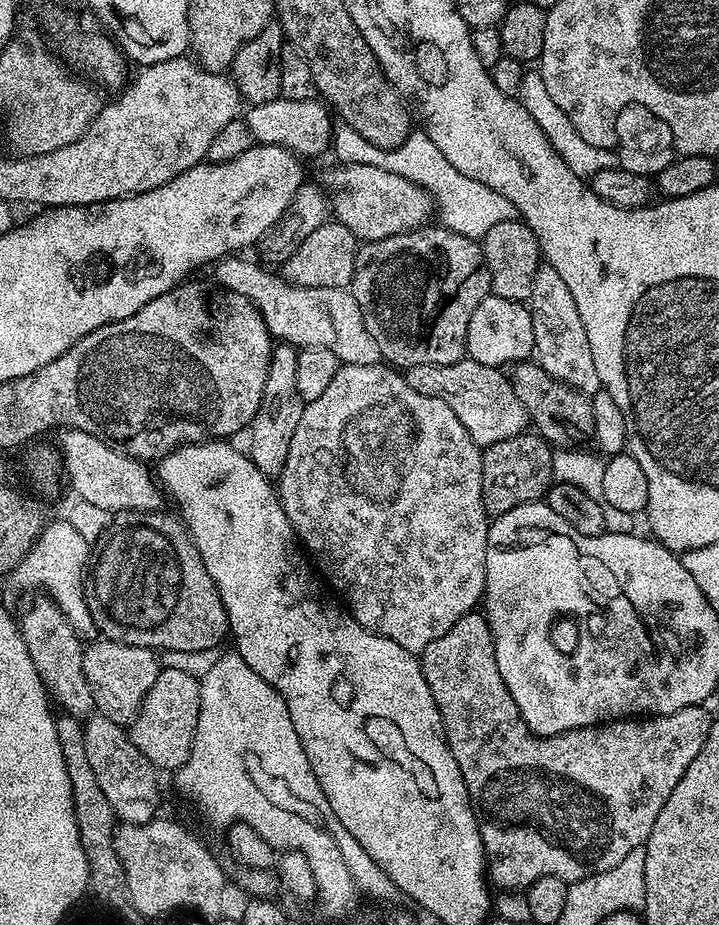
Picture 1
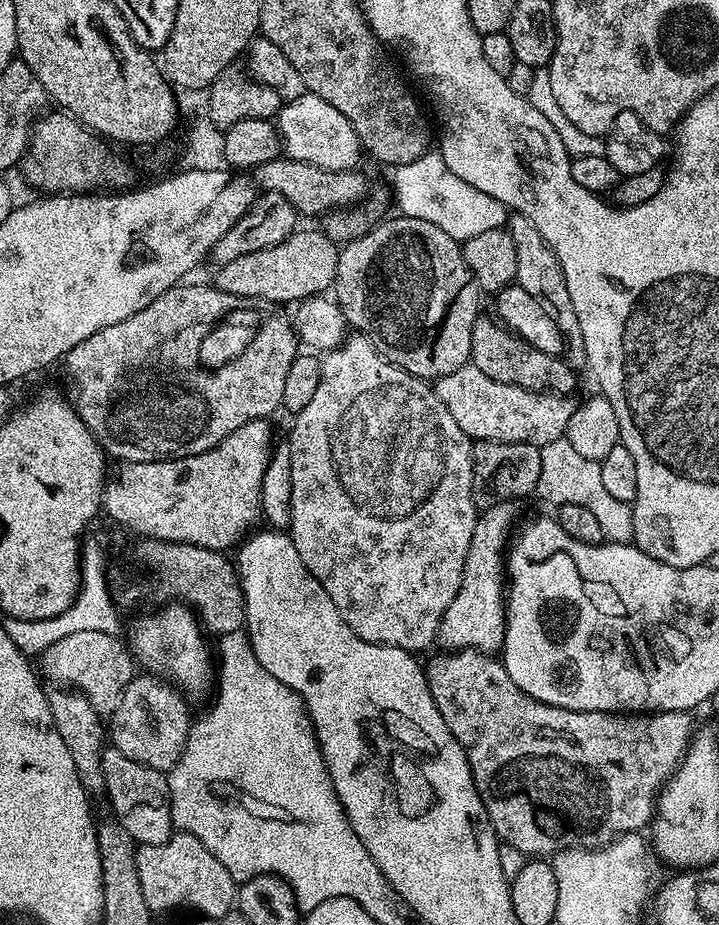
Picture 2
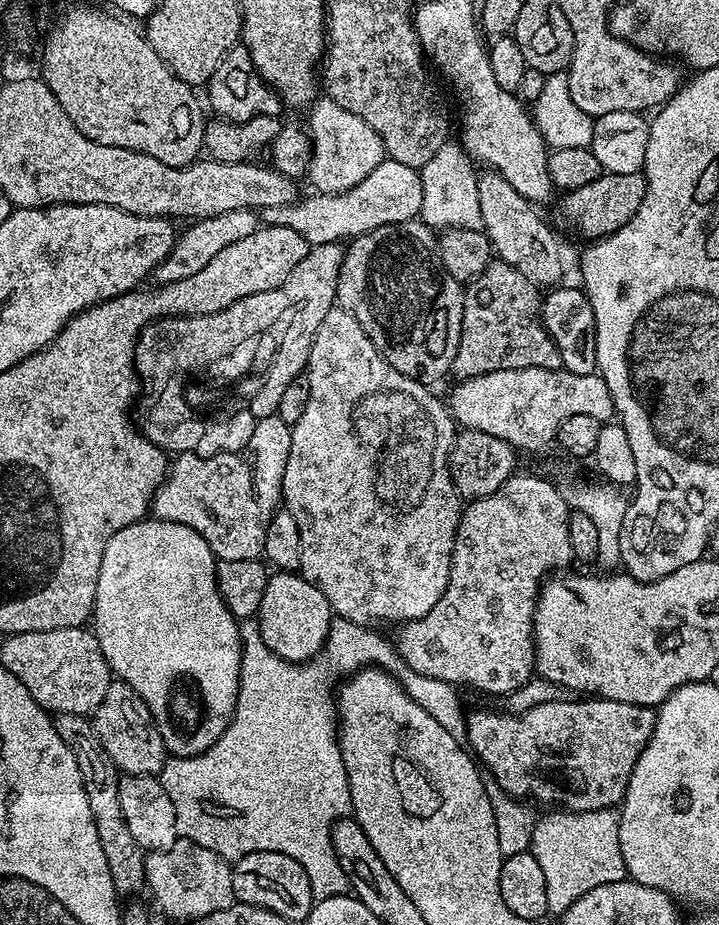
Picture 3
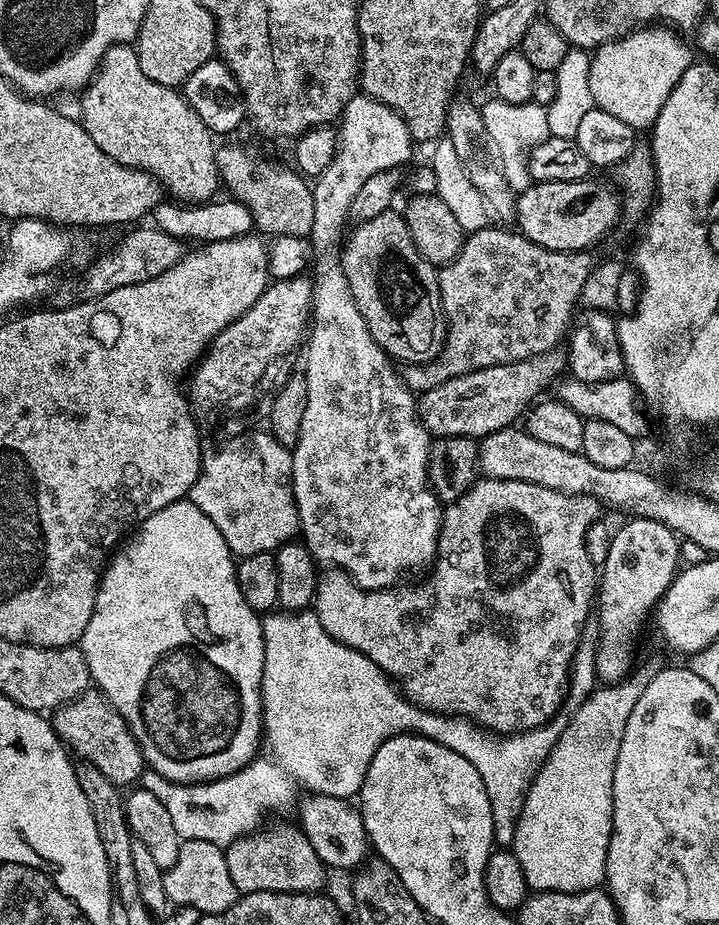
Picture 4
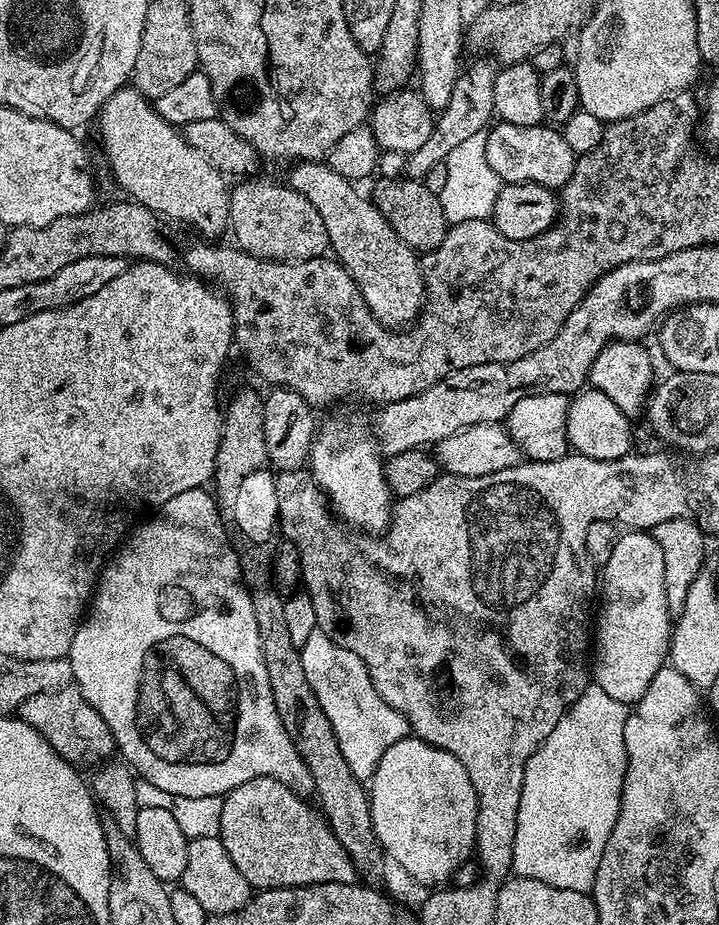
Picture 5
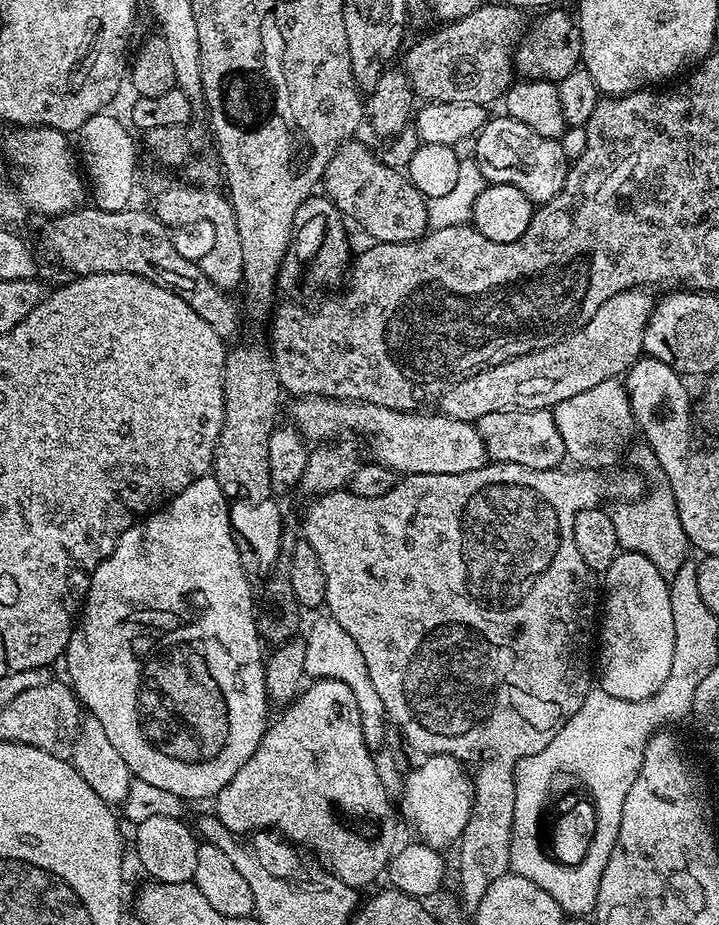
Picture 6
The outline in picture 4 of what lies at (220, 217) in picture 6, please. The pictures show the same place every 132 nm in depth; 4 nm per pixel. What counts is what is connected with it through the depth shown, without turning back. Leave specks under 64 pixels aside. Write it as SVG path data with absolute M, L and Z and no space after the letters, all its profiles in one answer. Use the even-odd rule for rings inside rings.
M115 44L109 48L82 95L81 106L92 108L90 131L94 142L98 142L99 148L106 150L114 162L150 173L167 193L169 191L172 194L170 196L173 199L184 204L199 205L217 195L215 192L220 188L216 164L218 144L212 141L215 140L213 132L208 129L206 122L202 122L202 118L194 114L184 95L177 89L162 86L154 82L154 78L146 78L146 74L142 74L142 66L138 66L138 54L132 44Z

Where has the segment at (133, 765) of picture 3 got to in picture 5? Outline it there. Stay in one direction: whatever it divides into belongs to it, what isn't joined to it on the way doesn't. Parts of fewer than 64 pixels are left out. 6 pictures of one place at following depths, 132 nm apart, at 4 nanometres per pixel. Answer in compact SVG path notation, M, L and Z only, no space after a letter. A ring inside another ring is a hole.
M75 686L59 688L53 692L43 692L34 694L34 698L26 698L18 710L19 719L26 721L54 750L63 760L69 760L72 764L83 766L92 764L99 766L109 759L108 755L116 752L116 743L110 734L110 726L102 722L102 714L86 702L86 698L80 689Z

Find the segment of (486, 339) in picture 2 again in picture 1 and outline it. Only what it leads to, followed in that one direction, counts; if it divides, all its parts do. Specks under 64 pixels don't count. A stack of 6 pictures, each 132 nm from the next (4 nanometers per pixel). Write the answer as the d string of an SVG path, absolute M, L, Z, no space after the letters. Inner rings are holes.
M521 362L511 369L510 379L518 402L528 412L531 427L543 436L553 449L579 449L594 437L594 410L589 397L575 392L568 384L556 380L536 362Z

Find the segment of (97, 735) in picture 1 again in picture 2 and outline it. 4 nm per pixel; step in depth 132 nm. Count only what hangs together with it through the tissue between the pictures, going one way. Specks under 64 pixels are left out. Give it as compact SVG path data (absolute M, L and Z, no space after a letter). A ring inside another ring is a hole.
M111 746L105 747L102 754L102 774L104 775L104 792L112 803L111 815L126 830L126 834L130 834L130 838L135 840L137 845L165 844L174 831L167 775L150 766L142 766L142 762L134 762L134 758L126 758L122 750Z

